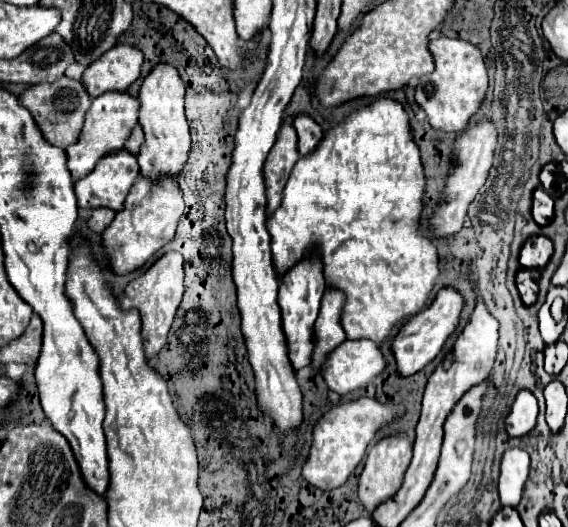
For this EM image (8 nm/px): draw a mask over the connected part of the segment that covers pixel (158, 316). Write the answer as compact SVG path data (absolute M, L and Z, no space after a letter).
M166 252L162 258L158 258L140 278L132 280L126 290L124 298L120 302L122 308L138 308L142 316L142 342L144 352L148 358L154 358L160 348L166 344L168 330L172 326L172 320L176 316L178 304L182 302L184 294L184 258L180 252Z

